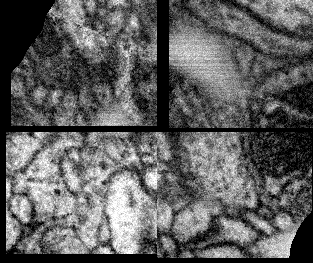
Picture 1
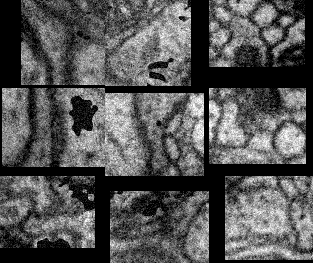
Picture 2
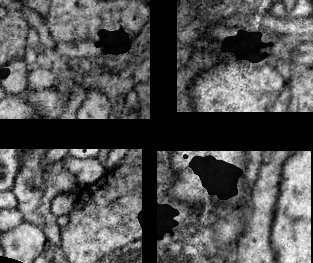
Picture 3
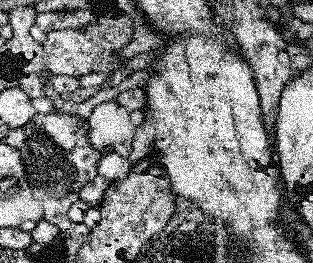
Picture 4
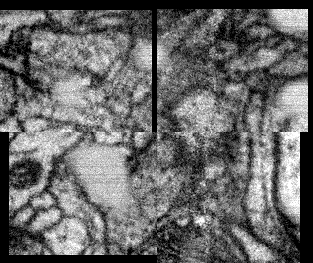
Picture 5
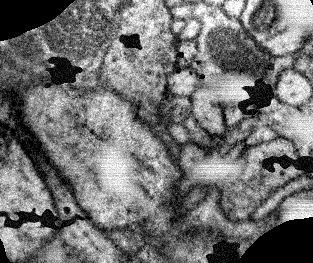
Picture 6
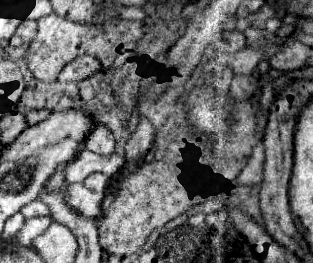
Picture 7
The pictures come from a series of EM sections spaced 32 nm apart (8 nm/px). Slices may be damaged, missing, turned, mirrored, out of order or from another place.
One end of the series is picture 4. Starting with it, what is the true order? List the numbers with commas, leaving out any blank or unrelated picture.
4, 6, 2, 3, 5, 7, 1

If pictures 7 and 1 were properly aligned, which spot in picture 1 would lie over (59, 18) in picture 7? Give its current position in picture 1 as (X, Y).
(21, 171)

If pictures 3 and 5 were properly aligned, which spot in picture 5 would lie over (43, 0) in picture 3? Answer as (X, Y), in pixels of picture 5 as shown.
(23, 46)

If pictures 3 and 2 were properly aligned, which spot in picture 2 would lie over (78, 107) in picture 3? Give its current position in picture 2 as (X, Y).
(222, 117)

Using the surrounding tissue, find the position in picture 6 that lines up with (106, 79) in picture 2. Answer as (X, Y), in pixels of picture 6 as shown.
(105, 102)

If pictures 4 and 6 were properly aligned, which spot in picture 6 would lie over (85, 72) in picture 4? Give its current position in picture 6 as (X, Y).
(247, 153)

